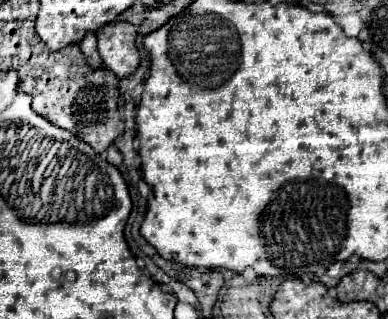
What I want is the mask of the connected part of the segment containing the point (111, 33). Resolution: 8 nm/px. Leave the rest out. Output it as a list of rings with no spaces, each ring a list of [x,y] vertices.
[[[112,22],[104,26],[98,36],[98,52],[110,72],[126,78],[140,66],[140,52],[136,48],[136,26],[128,22]]]

